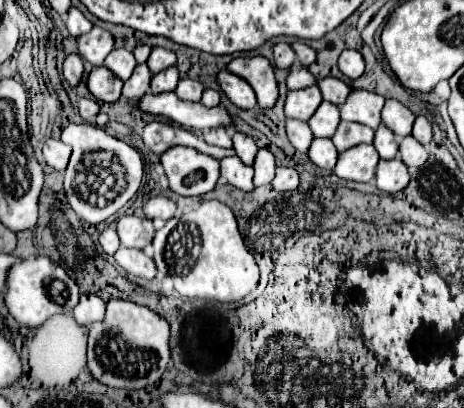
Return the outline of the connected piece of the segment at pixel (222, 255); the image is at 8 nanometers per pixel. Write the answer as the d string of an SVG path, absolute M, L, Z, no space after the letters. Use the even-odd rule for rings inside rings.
M202 202L196 210L168 220L154 236L154 262L162 276L168 276L178 294L186 298L206 298L218 302L238 302L258 284L258 266L244 246L234 212L218 202ZM200 234L200 252L198 252Z

